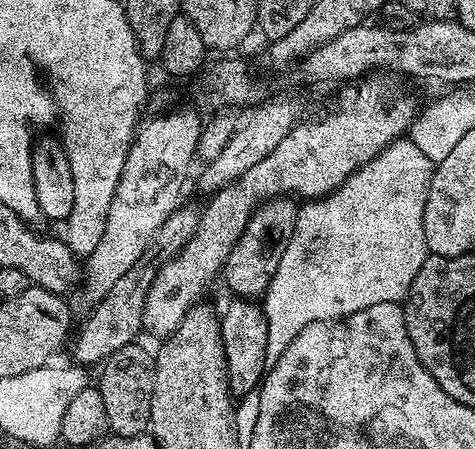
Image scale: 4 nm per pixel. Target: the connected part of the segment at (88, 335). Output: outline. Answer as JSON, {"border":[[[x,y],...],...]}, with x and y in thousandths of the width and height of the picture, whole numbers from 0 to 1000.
{"border":[[[299,577],[288,584],[267,612],[253,617],[225,648],[211,670],[196,684],[196,699],[187,706],[187,717],[171,733],[171,744],[162,751],[162,762],[154,768],[152,800],[164,815],[198,817],[211,815],[242,782],[259,773],[282,766],[291,757],[288,742],[297,733],[297,702],[301,697],[301,675],[309,666],[309,648],[326,621],[335,590],[333,584]]]}

